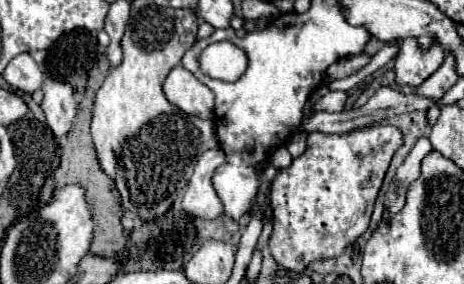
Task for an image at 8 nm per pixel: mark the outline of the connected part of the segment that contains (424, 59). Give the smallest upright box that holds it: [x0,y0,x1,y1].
[395,37,445,85]

